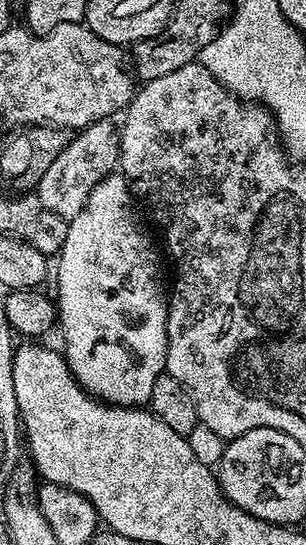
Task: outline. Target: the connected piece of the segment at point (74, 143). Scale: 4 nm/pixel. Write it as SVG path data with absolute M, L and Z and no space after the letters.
M112 119L92 123L75 135L54 159L50 169L46 169L40 184L34 188L35 195L40 198L42 205L46 205L46 209L50 209L50 213L67 220L82 213L94 185L113 174L120 161L120 133Z

